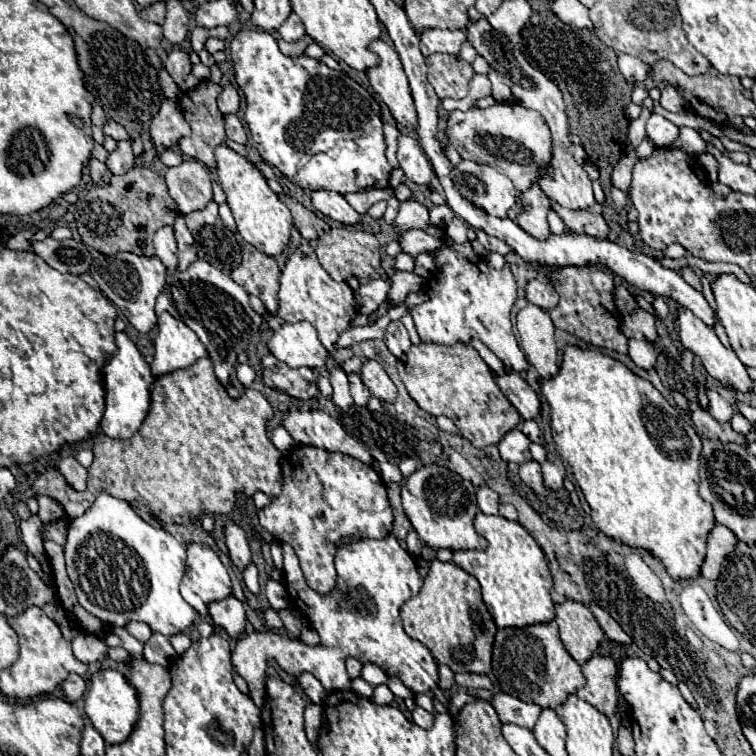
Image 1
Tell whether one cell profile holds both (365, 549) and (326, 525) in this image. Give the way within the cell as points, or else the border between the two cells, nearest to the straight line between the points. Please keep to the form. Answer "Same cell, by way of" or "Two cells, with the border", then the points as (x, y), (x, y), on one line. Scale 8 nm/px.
Two cells, with the border (352, 539), (383, 540), (387, 535), (389, 535), (389, 533), (392, 533)

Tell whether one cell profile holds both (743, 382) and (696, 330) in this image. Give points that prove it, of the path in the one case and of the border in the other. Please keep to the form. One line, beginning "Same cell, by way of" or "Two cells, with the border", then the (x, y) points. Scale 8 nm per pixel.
Same cell, by way of (729, 372), (711, 347)

